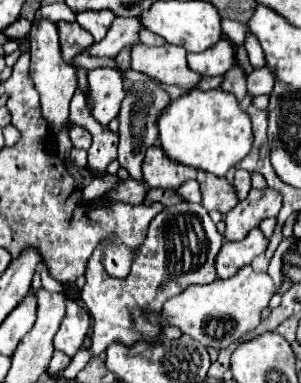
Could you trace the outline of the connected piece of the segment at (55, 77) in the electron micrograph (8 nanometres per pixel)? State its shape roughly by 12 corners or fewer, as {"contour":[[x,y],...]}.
{"contour":[[31,27],[29,77],[49,127],[69,123],[75,69],[61,59],[57,27]]}

